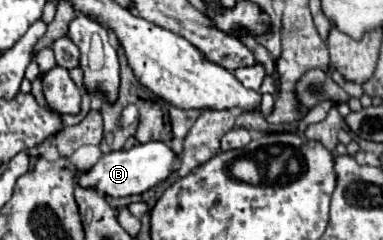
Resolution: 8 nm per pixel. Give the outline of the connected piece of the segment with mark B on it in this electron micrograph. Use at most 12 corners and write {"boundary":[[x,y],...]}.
{"boundary":[[164,142],[104,154],[76,176],[82,188],[124,198],[166,180]]}

